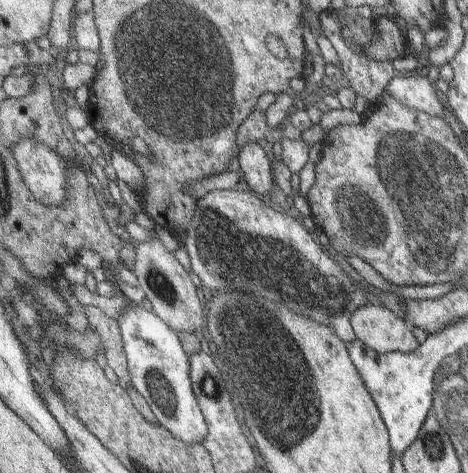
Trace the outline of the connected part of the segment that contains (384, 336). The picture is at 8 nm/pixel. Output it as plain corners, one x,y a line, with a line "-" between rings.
376,301
354,309
351,326
355,338
377,353
412,353
420,345
410,327

